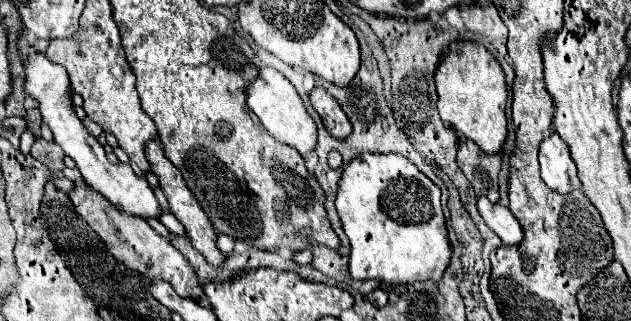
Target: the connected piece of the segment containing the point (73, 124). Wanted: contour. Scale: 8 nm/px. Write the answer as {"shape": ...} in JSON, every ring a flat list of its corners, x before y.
{"shape":[[26,32,18,34,18,54,20,54,20,60,26,70,24,92,30,94,34,100,38,100,42,118,54,132,54,142,60,144,62,150,76,162,78,170,82,172,82,178,88,180,88,184,92,184,92,188,96,188,98,192,104,192,104,196,108,196,108,200,112,200,112,204,120,204,120,208,124,208,124,212,132,212,136,216,144,216,144,218,146,216,158,218,160,206,158,206,158,200,156,200,154,192,150,190,146,178,134,174,130,164,120,164,120,166,110,164,106,160,106,152,100,146,100,142,84,128,82,120,76,116,76,106,70,96,70,78,68,78,66,68,50,62,46,58,46,54,40,54,28,40]]}

